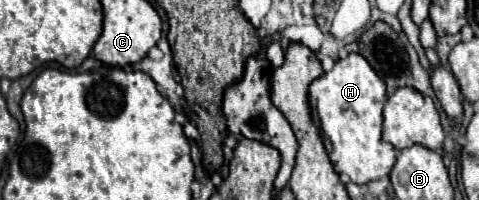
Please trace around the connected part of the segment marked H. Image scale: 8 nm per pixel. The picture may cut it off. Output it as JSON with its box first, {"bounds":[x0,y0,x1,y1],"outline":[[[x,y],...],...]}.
{"bounds":[309,54,397,184],"outline":[[[349,54],[347,58],[337,60],[333,70],[311,82],[309,98],[317,104],[325,148],[329,150],[335,172],[349,176],[355,184],[369,184],[371,180],[387,178],[397,160],[397,150],[381,140],[387,92],[385,82],[375,74],[369,62],[361,54]]]}

